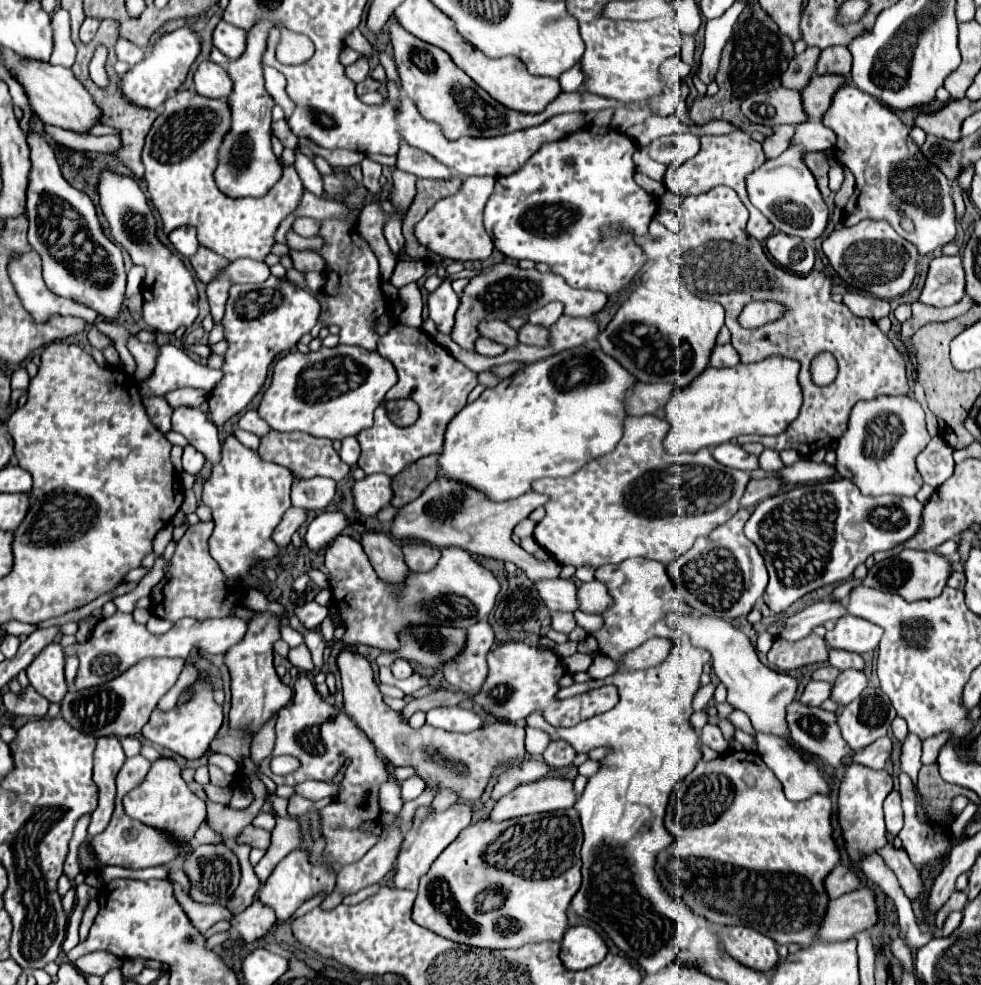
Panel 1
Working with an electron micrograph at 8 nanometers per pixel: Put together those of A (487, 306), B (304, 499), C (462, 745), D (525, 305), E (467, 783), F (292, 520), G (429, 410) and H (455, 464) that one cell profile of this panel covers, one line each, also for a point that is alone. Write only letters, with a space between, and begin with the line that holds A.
A D
B
C E
F
G
H

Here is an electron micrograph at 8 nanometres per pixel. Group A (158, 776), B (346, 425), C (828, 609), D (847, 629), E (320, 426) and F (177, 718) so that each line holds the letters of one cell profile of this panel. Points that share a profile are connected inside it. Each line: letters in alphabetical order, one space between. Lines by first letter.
A
B E
C
D
F

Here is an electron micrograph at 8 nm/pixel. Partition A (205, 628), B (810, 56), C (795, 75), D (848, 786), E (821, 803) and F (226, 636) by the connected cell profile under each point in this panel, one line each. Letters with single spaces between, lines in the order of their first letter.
A F
B C
D
E

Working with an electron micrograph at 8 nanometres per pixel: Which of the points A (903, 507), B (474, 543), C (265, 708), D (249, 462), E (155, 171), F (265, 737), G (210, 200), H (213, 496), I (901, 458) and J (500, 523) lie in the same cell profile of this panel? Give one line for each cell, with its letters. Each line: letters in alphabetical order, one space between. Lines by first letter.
A
B J
C
D H
E G
F
I

